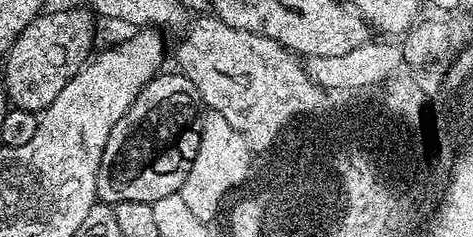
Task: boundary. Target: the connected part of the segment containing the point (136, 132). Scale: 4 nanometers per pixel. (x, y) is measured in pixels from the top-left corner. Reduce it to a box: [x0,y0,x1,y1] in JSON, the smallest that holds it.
[96,71,202,206]

